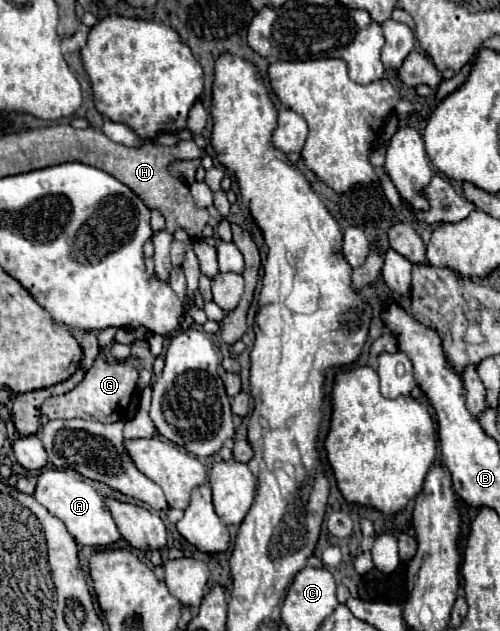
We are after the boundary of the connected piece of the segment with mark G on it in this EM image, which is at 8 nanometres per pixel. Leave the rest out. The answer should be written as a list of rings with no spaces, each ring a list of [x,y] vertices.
[[[96,358],[92,368],[86,372],[84,380],[72,388],[66,394],[52,396],[44,400],[42,404],[42,414],[46,414],[50,420],[56,418],[84,418],[84,420],[98,420],[98,422],[118,422],[122,420],[120,414],[122,410],[128,408],[132,394],[136,390],[138,382],[138,370],[132,362],[116,362],[108,364],[104,358]]]

